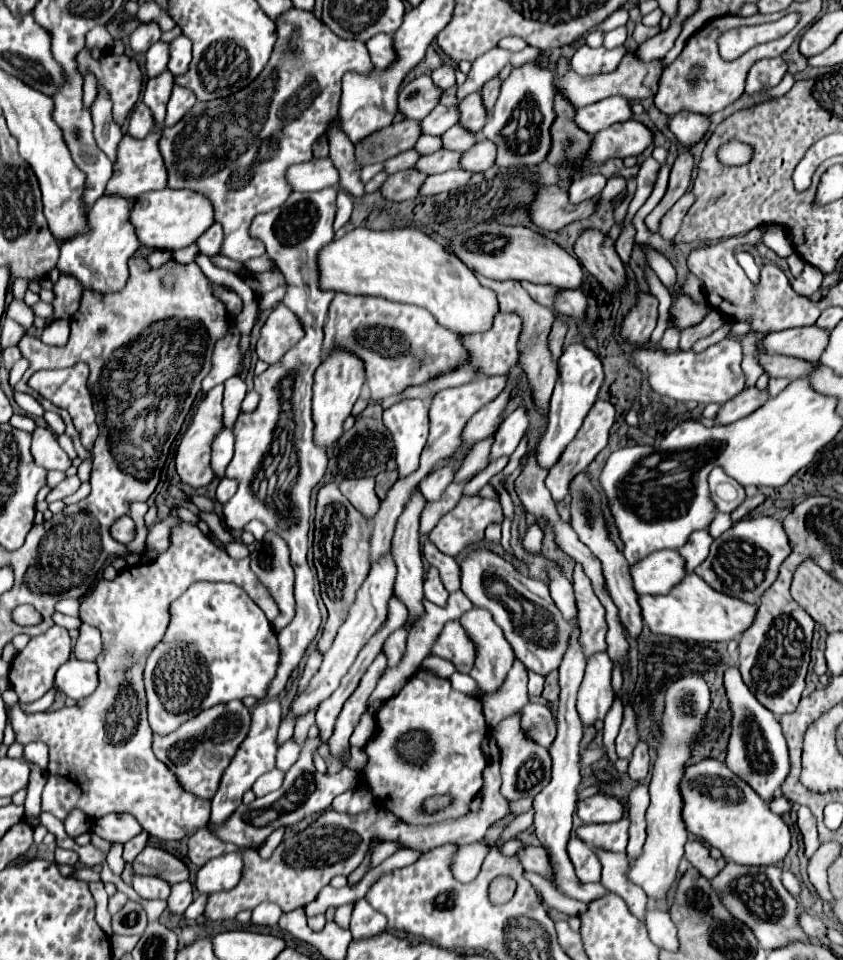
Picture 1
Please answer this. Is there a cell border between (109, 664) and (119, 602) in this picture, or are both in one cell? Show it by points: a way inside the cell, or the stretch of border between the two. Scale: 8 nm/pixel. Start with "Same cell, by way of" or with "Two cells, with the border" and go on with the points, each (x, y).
Same cell, by way of (129, 632)

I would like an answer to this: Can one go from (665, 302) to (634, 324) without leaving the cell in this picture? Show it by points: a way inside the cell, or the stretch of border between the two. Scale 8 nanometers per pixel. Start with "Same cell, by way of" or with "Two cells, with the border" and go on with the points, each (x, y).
Two cells, with the border (650, 293), (656, 296), (659, 301), (659, 318), (657, 326), (652, 332), (650, 344)

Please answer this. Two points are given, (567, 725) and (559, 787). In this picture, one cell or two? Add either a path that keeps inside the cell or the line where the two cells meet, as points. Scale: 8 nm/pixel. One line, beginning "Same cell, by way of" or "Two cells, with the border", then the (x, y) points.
Same cell, by way of (571, 755)

